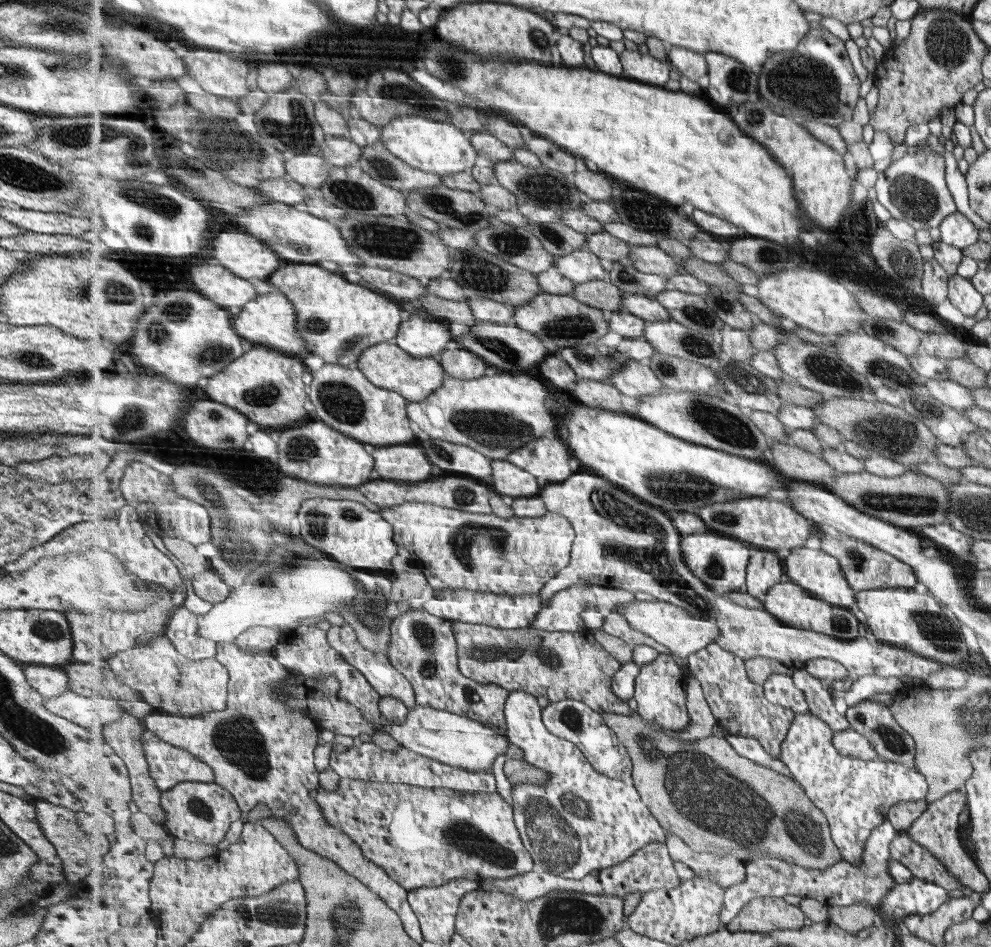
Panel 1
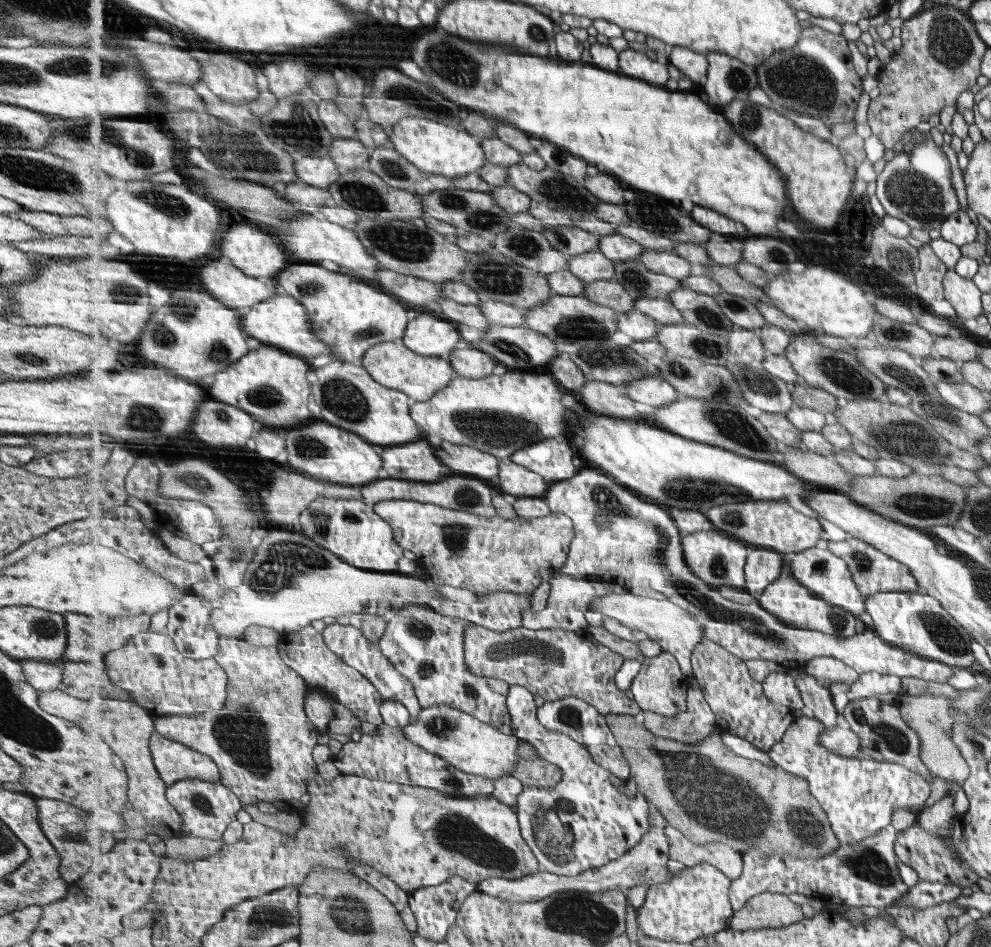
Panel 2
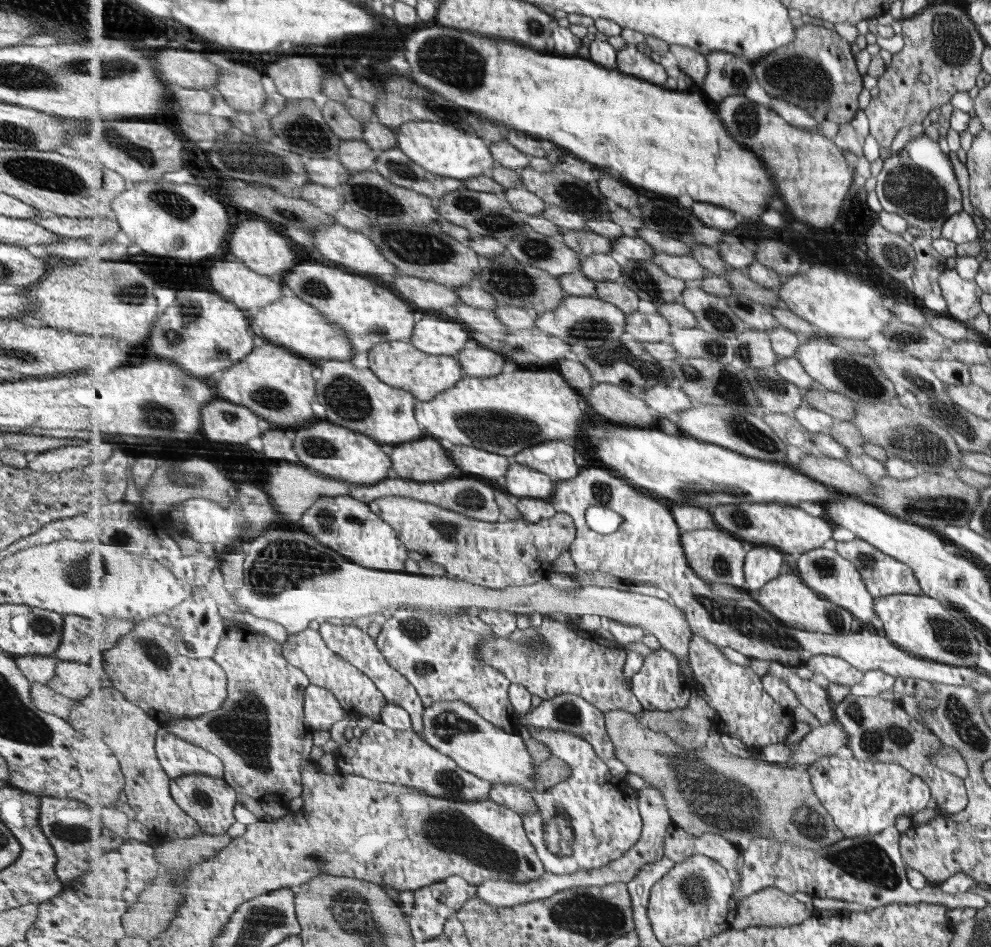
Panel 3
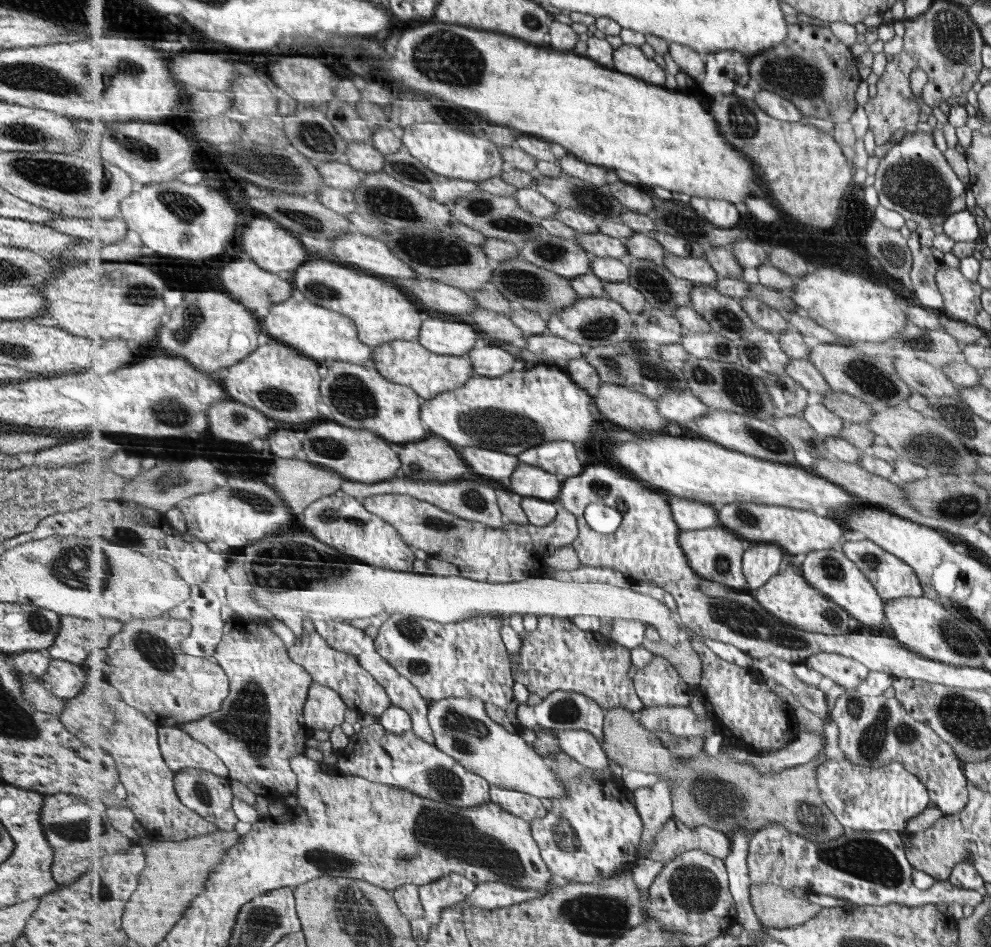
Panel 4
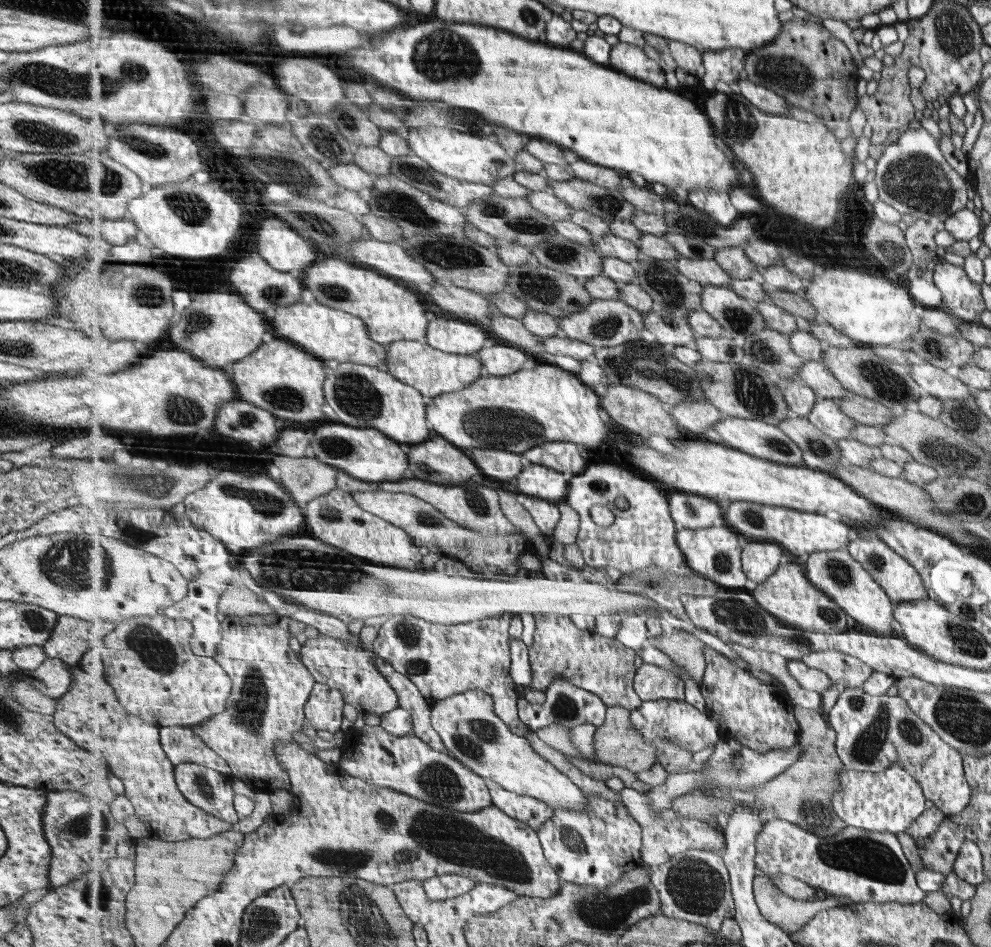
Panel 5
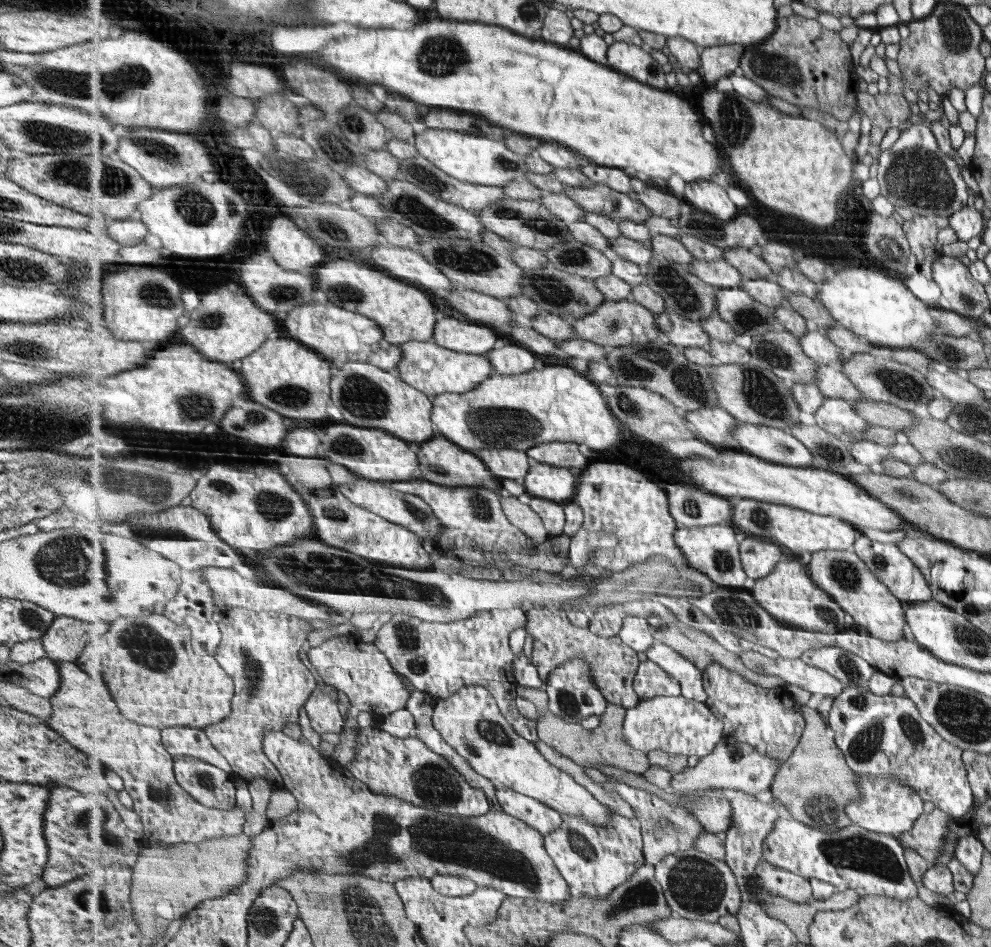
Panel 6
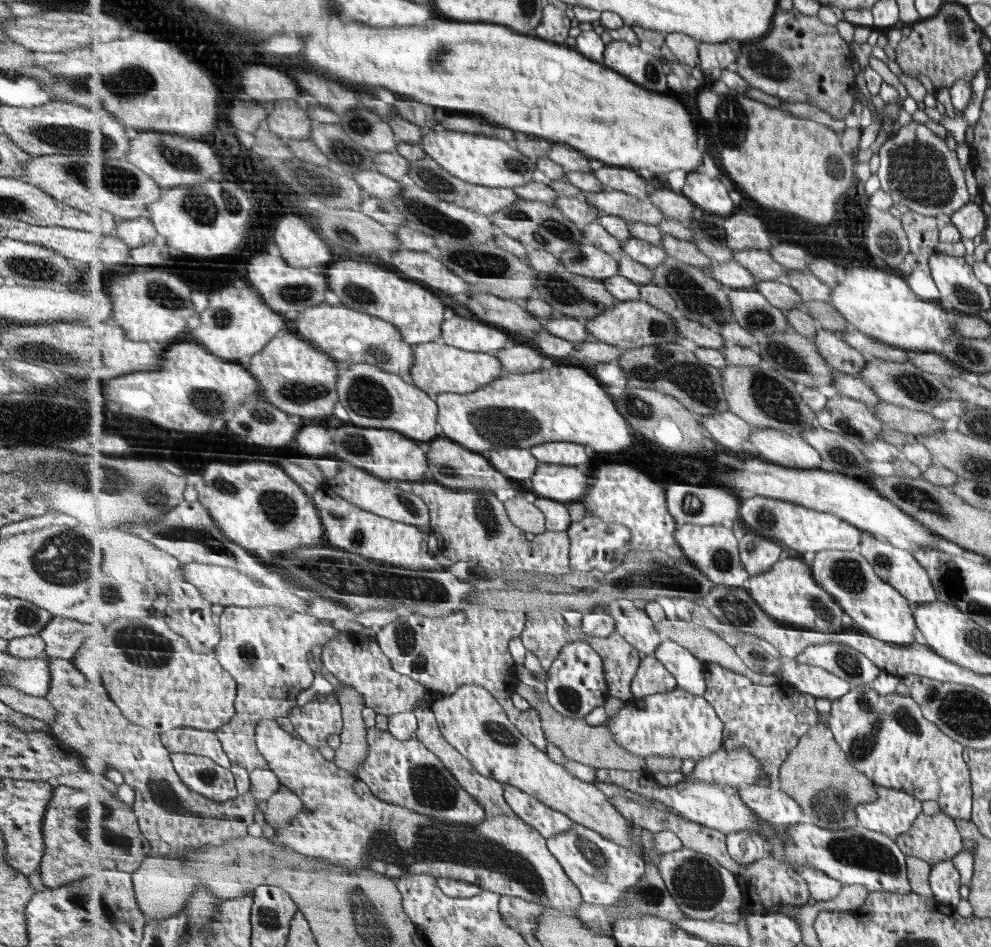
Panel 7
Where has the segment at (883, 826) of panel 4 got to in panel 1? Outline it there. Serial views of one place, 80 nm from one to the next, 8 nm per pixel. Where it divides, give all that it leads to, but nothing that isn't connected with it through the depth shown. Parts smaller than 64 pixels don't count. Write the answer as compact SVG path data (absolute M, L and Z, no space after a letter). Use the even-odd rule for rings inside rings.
M796 714L778 759L789 767L813 804L826 814L843 859L860 865L868 838L888 820L890 809L901 802L923 801L929 793L929 785L924 774L907 765L885 760L858 760L841 754L833 746L834 736L829 724L817 716Z

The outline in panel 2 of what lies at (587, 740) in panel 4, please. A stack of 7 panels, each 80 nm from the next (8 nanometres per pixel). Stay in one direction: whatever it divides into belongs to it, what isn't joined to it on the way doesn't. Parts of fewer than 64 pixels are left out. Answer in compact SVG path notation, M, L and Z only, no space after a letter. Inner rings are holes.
M523 686L511 687L508 695L508 707L514 735L519 737L521 741L530 742L530 745L533 745L540 754L540 759L553 763L563 772L560 782L555 787L541 789L541 802L545 798L545 804L553 804L553 798L557 798L555 802L559 802L559 804L551 806L549 810L555 810L559 814L559 818L563 820L563 824L573 832L573 842L567 842L567 838L553 840L553 844L557 844L557 854L555 854L555 850L549 850L543 842L537 840L537 830L549 832L547 830L549 826L539 824L539 822L531 822L529 824L531 828L523 830L523 820L527 818L529 806L523 806L523 802L518 802L516 808L522 835L536 854L541 870L556 875L577 876L586 870L598 869L611 861L615 862L635 848L650 832L650 826L653 825L653 822L658 819L650 812L650 802L635 782L623 780L595 762L594 755L590 753L590 750L587 750L583 743L577 742L566 734L555 733L543 726L538 718L539 708L536 696L533 696L527 688L523 688ZM569 802L571 804L585 804L585 806L569 810Z

